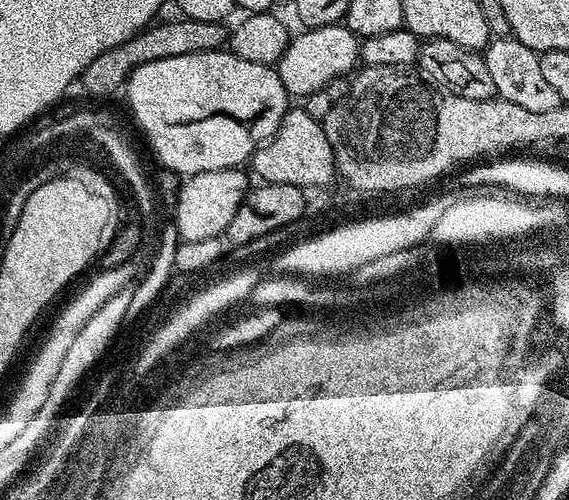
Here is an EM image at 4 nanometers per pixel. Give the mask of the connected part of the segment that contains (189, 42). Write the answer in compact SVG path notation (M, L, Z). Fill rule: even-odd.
M183 18L168 20L165 24L153 23L138 33L134 38L122 42L122 46L114 46L114 50L106 50L106 54L98 54L90 66L82 74L82 84L92 96L108 96L125 87L128 75L138 66L146 62L158 62L162 58L178 58L182 54L198 54L223 49L230 40L230 28L227 23L194 22Z

